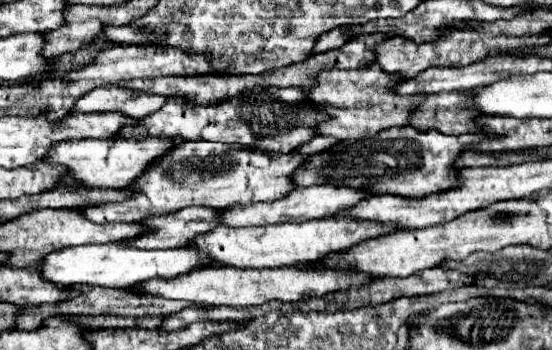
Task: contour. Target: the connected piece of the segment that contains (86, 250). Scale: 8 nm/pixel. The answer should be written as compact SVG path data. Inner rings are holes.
M91 244L91 246L75 246L69 250L55 250L55 254L47 254L43 262L39 262L41 278L47 282L65 288L69 284L91 284L91 286L117 286L117 288L133 288L139 282L149 278L175 278L185 274L193 268L207 266L205 260L195 250L135 250L123 244ZM111 282L125 282L125 284L111 284Z

